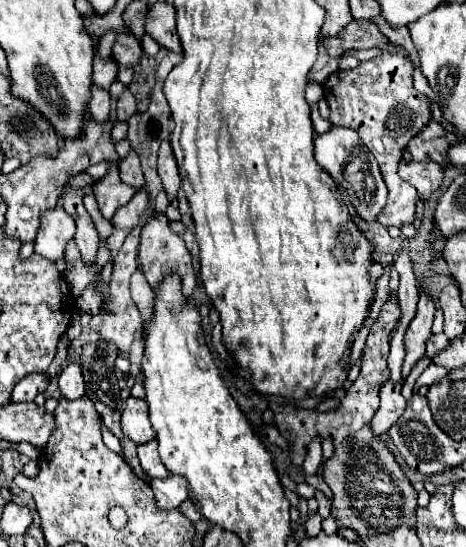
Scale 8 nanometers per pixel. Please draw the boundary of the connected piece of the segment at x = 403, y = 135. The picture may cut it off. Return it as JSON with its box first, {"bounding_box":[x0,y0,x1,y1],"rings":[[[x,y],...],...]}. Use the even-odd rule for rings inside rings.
{"bounding_box":[324,51,432,227],"rings":[[[382,51],[382,55],[360,63],[356,69],[338,69],[324,83],[324,99],[330,107],[328,121],[338,127],[354,129],[380,165],[382,177],[390,193],[388,205],[378,217],[384,227],[402,227],[414,223],[416,189],[400,179],[398,163],[408,141],[432,121],[432,107],[430,99],[414,89],[412,73],[414,67],[410,59]]]}

